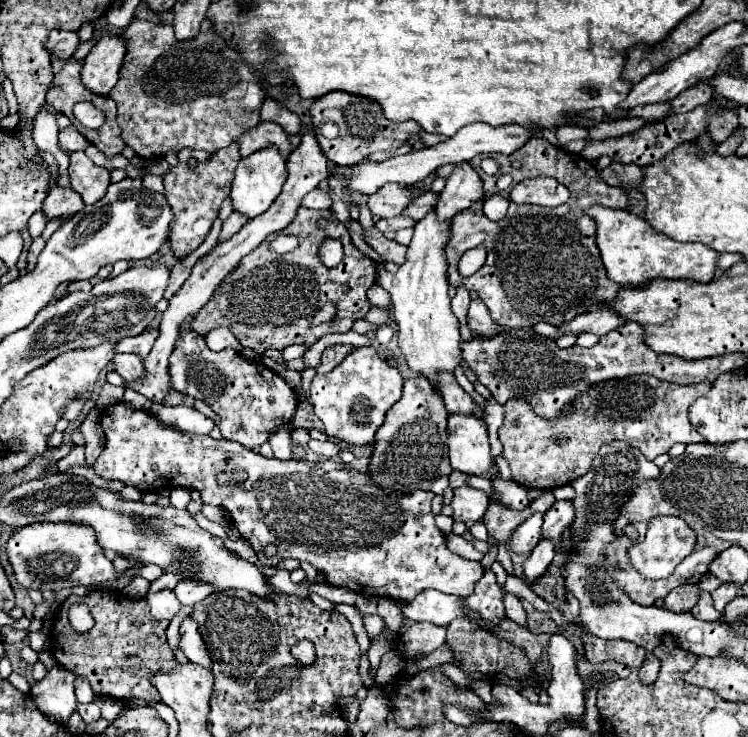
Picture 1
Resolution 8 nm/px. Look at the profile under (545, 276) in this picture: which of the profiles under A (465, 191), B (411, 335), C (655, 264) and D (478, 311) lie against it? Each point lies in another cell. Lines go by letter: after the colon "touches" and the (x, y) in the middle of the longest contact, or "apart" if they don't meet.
A: touches (466, 207)
B: touches (445, 246)
C: touches (596, 241)
D: touches (490, 313)

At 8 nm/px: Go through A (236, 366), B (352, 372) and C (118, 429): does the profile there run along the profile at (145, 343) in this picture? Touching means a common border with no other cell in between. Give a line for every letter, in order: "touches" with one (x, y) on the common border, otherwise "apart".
A: apart
B: apart
C: apart

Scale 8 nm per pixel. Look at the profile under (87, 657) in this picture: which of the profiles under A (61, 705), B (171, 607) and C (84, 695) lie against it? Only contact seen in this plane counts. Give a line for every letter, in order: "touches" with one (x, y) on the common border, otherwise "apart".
A: touches (67, 669)
B: touches (151, 614)
C: touches (89, 683)

